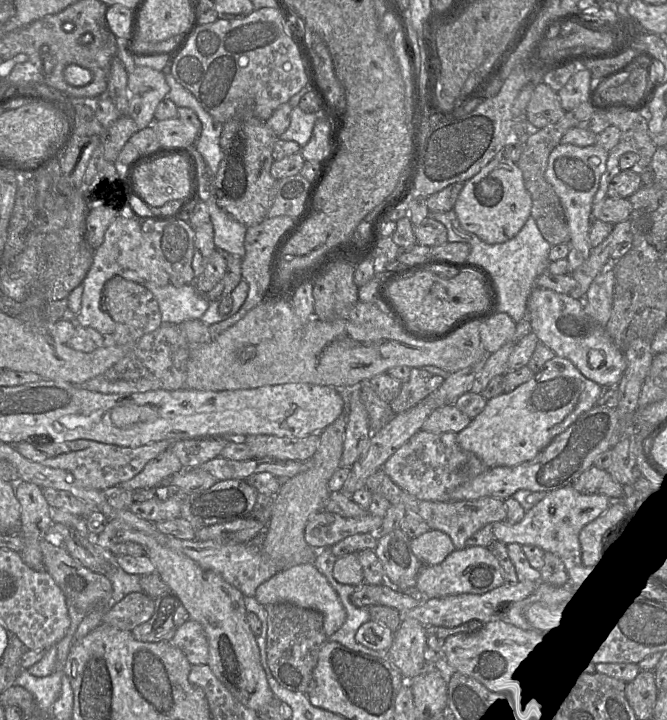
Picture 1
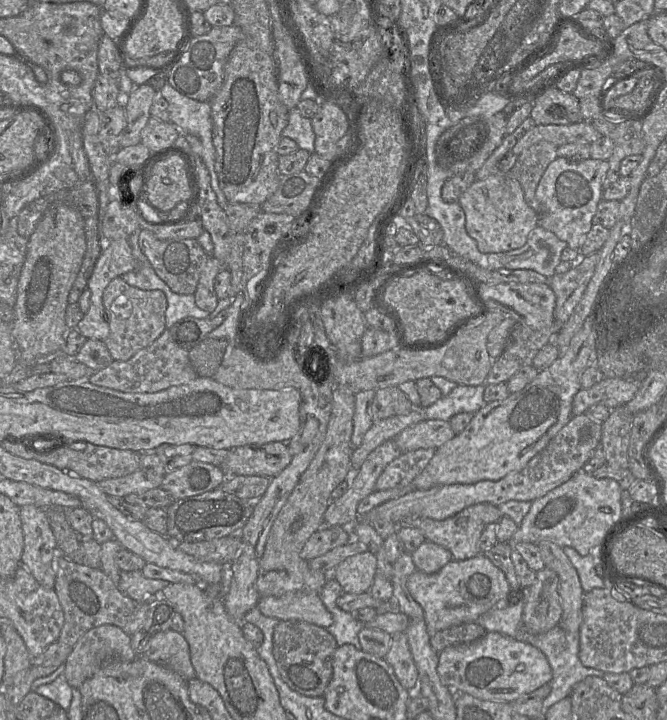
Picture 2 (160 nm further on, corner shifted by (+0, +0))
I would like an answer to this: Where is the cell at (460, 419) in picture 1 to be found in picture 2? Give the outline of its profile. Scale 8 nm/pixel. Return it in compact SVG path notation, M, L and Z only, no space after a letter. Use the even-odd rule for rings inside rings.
M434 419L406 428L393 440L402 453L405 453L417 449L437 449L455 436L449 421Z

